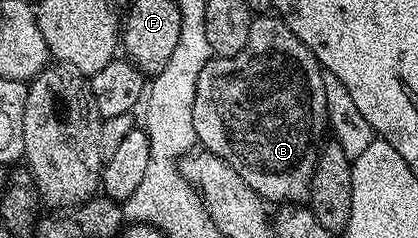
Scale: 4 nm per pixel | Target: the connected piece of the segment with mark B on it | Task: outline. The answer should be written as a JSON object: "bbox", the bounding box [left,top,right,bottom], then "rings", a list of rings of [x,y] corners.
{"bbox":[193,17,327,203],"rings":[[[254,17],[247,48],[234,58],[210,58],[199,72],[193,123],[198,143],[231,164],[266,203],[304,203],[327,134],[323,67],[282,18]]]}

